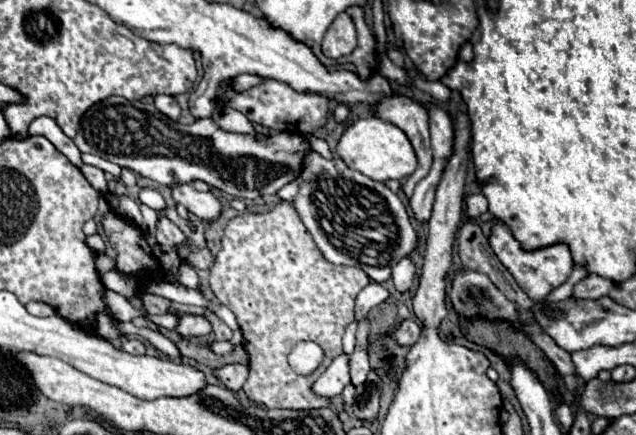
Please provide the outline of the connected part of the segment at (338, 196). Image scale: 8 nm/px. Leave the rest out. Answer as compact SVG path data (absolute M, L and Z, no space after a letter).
M311 153L299 181L283 187L277 195L295 205L301 221L327 261L359 267L377 283L387 281L391 277L391 267L417 245L415 229L409 223L401 199L389 191L385 183L349 169L339 157L327 161L319 153Z

